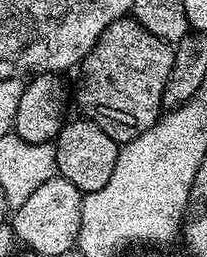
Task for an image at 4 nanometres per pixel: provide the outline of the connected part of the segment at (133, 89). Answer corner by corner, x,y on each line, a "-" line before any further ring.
133,16
116,19
82,60
82,74
78,77
81,116
96,123
113,141
125,143
136,139
156,124
164,112
162,96
173,62
171,42
156,39

